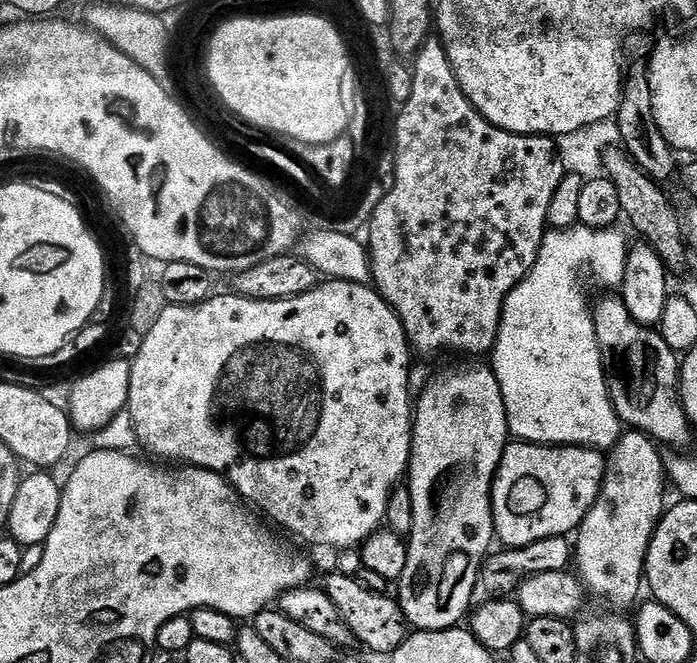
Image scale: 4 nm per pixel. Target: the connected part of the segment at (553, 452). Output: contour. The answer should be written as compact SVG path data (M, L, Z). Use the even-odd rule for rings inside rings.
M509 443L500 469L496 471L496 481L492 484L492 517L496 523L499 543L504 543L508 548L528 548L539 540L552 540L567 532L575 533L599 497L605 461L605 457L594 448Z

